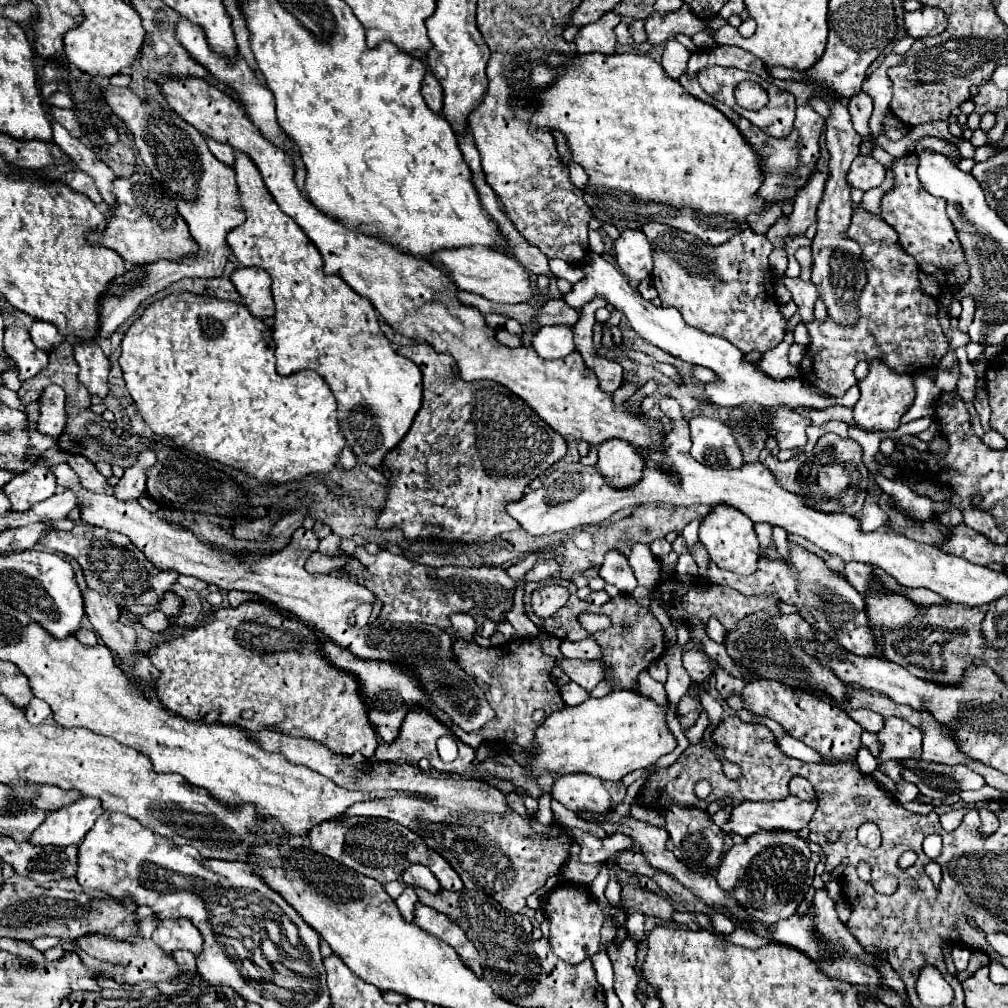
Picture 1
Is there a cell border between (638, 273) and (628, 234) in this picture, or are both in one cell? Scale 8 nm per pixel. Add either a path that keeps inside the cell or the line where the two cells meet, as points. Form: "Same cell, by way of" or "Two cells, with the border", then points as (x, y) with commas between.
Same cell, by way of (631, 254)

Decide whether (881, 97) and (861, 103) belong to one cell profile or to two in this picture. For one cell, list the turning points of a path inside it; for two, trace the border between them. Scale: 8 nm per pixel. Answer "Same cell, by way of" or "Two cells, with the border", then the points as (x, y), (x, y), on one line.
Two cells, with the border (862, 90), (865, 93), (868, 93), (873, 98), (874, 101), (874, 109), (869, 121), (870, 133)

